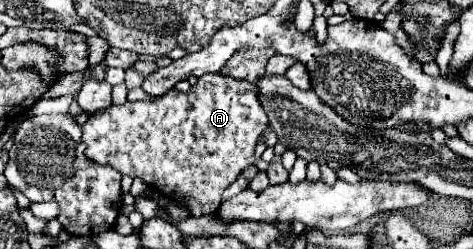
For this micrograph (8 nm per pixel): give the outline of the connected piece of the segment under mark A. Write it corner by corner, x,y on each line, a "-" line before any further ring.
218,72
200,76
186,94
168,90
156,102
110,106
102,116
94,114
82,124
86,156
160,188
168,200
182,204
196,218
210,214
240,170
254,164
256,140
268,124
256,92
254,84

